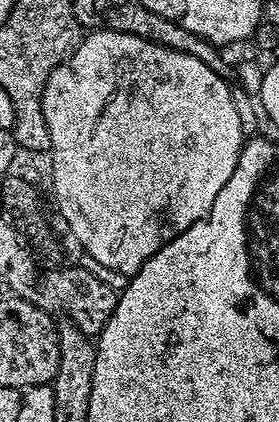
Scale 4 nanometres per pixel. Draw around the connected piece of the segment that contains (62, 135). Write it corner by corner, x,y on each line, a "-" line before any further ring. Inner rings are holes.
95,30
87,33
82,42
66,61
60,63
48,76
46,87
42,93
44,120
48,124
50,137
49,152
52,156
52,172
54,202
62,213
68,229
74,238
99,262
118,274
129,276
137,272
164,244
168,244
180,232
184,232
194,222
199,222
210,213
216,196
220,196
220,188
228,184
228,176
236,168
240,160
240,152
244,145
244,133
241,128
240,115
233,102
233,89
225,77
218,75
204,64
203,60
188,52
178,52
159,42
151,42
149,38
141,38
128,32
112,32
111,30

